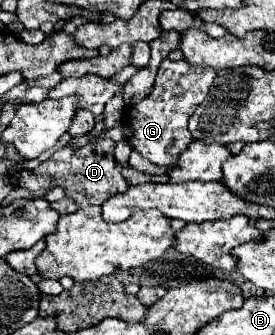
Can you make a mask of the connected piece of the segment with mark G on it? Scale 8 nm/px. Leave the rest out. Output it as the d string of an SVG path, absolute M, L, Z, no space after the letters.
M164 58L152 92L138 104L130 106L126 112L126 124L132 128L130 146L140 152L146 160L158 166L174 164L180 154L190 146L192 132L188 130L188 120L194 114L194 110L202 104L202 100L208 96L210 86L214 82L216 72L208 66L192 66L186 60L168 60Z

